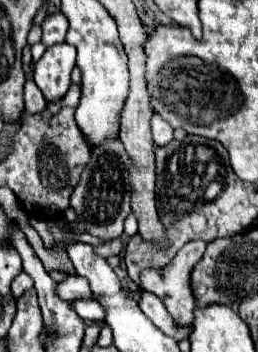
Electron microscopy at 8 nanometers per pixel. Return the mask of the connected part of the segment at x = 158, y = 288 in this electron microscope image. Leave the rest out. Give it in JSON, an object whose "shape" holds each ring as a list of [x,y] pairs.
{"shape":[[[194,240],[194,242],[188,242],[184,248],[180,248],[176,252],[176,256],[172,258],[172,262],[164,268],[158,268],[158,270],[146,270],[142,272],[142,288],[148,290],[148,292],[154,292],[166,306],[166,310],[170,312],[172,320],[176,326],[182,326],[182,328],[188,328],[194,320],[194,308],[196,308],[196,302],[194,302],[194,296],[190,292],[190,270],[194,268],[194,264],[202,258],[206,250],[206,242],[202,240]]]}

